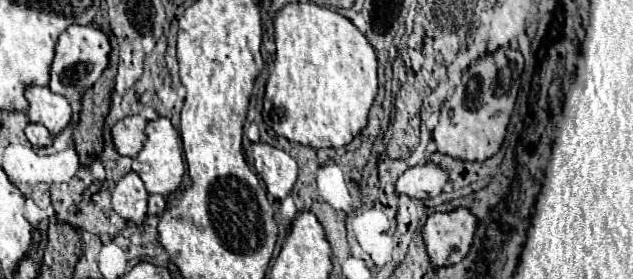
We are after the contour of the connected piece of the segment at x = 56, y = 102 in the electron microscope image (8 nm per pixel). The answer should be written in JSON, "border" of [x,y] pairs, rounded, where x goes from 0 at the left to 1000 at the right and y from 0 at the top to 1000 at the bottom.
{"border":[[[46,308],[39,323],[46,366],[43,423],[68,444],[84,487],[93,480],[112,437],[112,380],[103,344],[84,337],[74,308]]]}

